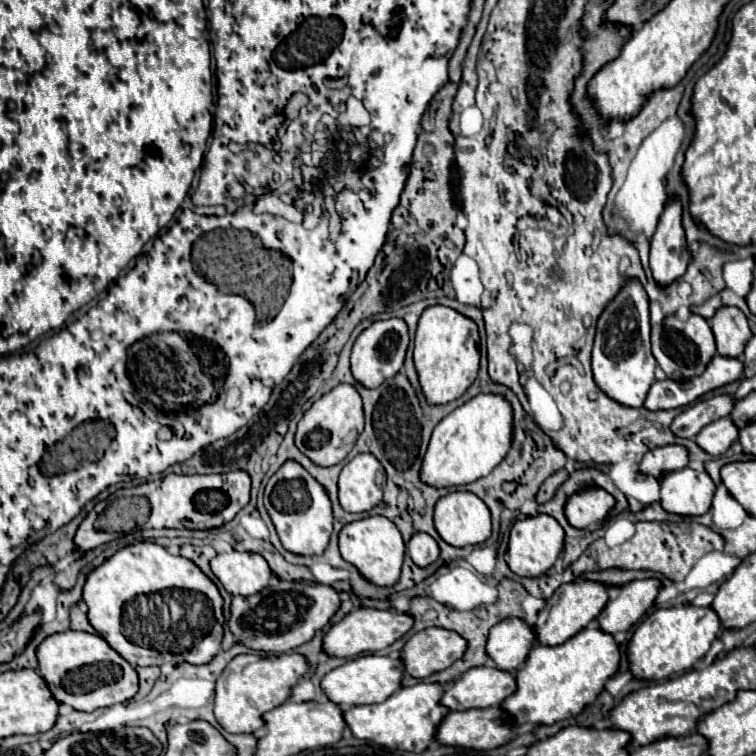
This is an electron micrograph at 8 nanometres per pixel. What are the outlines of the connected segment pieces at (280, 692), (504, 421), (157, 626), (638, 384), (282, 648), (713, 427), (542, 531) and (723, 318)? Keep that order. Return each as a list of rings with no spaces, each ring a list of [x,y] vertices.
[[[299,653],[287,655],[237,655],[221,673],[215,687],[215,717],[229,733],[257,733],[265,727],[263,713],[289,701],[295,683],[309,671],[309,661]]]
[[[479,393],[451,411],[433,431],[421,479],[429,485],[467,485],[489,475],[509,453],[513,441],[513,407],[503,395]]]
[[[141,541],[123,547],[103,565],[93,569],[83,587],[83,601],[89,605],[89,623],[133,667],[183,661],[191,665],[207,665],[221,649],[225,615],[223,597],[217,585],[193,561],[181,555],[171,555],[157,543]]]
[[[637,277],[627,279],[619,293],[607,303],[599,321],[593,345],[595,383],[617,403],[641,407],[651,383],[655,381],[655,357],[649,349],[649,297]]]
[[[271,577],[269,587],[251,597],[233,597],[229,627],[247,647],[267,653],[287,653],[313,639],[341,609],[339,591],[315,581],[283,581]]]
[[[721,417],[717,421],[713,421],[711,425],[707,425],[697,437],[695,441],[711,455],[721,455],[729,449],[729,445],[733,441],[739,439],[739,427],[733,423],[731,417]]]
[[[539,513],[535,517],[527,517],[527,519],[519,519],[513,529],[511,529],[511,537],[509,537],[509,567],[513,573],[521,575],[521,577],[539,577],[543,575],[549,567],[553,567],[555,559],[561,555],[563,549],[563,527],[549,515]]]
[[[721,307],[709,319],[709,325],[715,335],[717,353],[723,357],[741,357],[749,337],[753,335],[743,311],[737,307]]]

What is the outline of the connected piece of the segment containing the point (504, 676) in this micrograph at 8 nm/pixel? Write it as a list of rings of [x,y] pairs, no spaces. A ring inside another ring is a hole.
[[[483,665],[469,669],[469,673],[463,673],[459,681],[447,683],[441,703],[451,711],[495,707],[501,705],[515,691],[517,679],[513,673]]]

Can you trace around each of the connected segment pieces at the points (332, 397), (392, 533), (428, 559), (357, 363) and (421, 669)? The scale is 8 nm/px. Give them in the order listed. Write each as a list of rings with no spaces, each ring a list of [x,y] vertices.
[[[339,383],[329,393],[325,393],[321,399],[317,399],[311,409],[303,415],[303,419],[297,425],[295,433],[295,445],[299,451],[303,451],[313,463],[321,467],[335,465],[347,457],[347,453],[353,449],[359,433],[363,431],[363,403],[357,389],[349,383]]]
[[[371,515],[347,523],[339,533],[339,549],[341,549],[341,557],[353,563],[375,585],[393,585],[399,579],[403,557],[405,557],[405,543],[397,525],[391,523],[387,517]]]
[[[415,533],[407,543],[407,553],[415,561],[415,565],[425,567],[439,557],[439,545],[429,533]]]
[[[391,317],[371,323],[365,331],[359,333],[359,337],[353,343],[353,351],[351,351],[353,377],[365,387],[379,385],[381,381],[393,377],[403,367],[407,345],[409,345],[409,331],[407,331],[407,323],[401,317]]]
[[[439,627],[423,629],[415,633],[403,647],[405,671],[417,679],[425,679],[461,659],[465,649],[467,641],[459,633]]]

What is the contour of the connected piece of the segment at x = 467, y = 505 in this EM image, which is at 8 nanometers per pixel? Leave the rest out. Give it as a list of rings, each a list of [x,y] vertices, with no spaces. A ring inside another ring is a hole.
[[[453,491],[435,505],[435,529],[453,547],[477,545],[491,537],[491,513],[471,491]]]

